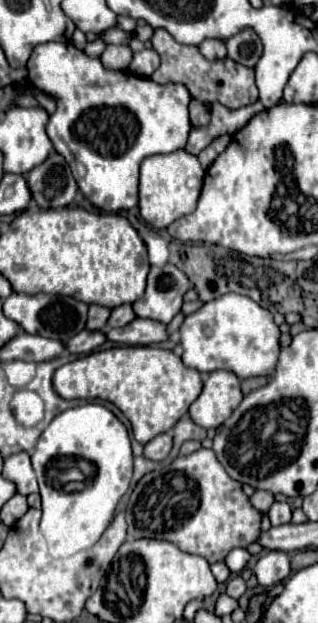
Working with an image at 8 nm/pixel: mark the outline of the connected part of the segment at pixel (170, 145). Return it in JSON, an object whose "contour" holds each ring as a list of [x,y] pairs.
{"contour":[[[49,41],[47,45],[37,45],[31,53],[31,59],[27,63],[27,69],[29,69],[29,81],[43,89],[45,93],[53,95],[55,97],[55,103],[57,103],[57,109],[55,113],[51,115],[49,123],[47,123],[47,135],[49,139],[53,141],[53,147],[57,149],[57,153],[61,153],[67,163],[71,165],[73,169],[73,175],[79,183],[79,189],[83,191],[83,195],[99,209],[107,211],[107,213],[117,213],[117,211],[129,211],[137,205],[139,201],[139,165],[145,157],[149,155],[157,155],[157,153],[171,153],[171,151],[177,151],[177,149],[183,149],[185,143],[187,143],[187,137],[189,137],[189,131],[191,131],[191,123],[189,123],[189,113],[187,113],[187,89],[181,85],[181,83],[167,83],[167,85],[159,85],[155,81],[151,81],[149,77],[135,77],[133,73],[129,71],[113,71],[113,69],[107,69],[99,57],[89,57],[85,51],[73,47],[71,43],[57,43],[57,41]]]}

